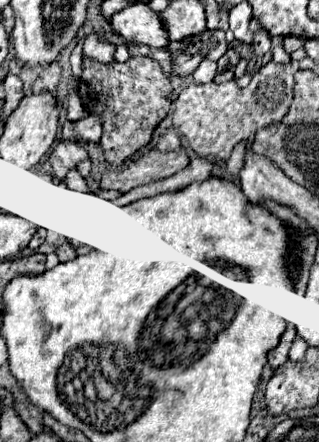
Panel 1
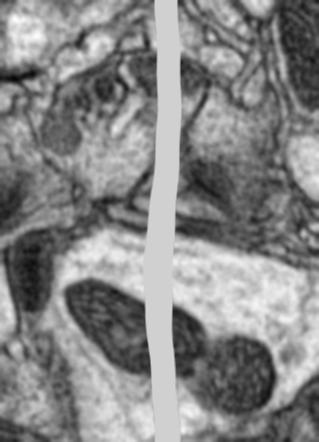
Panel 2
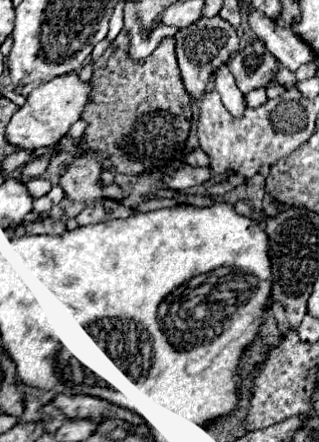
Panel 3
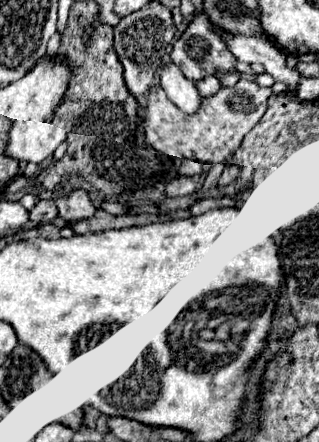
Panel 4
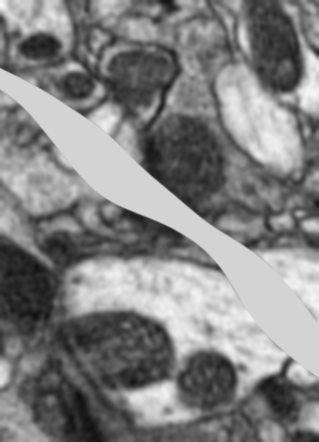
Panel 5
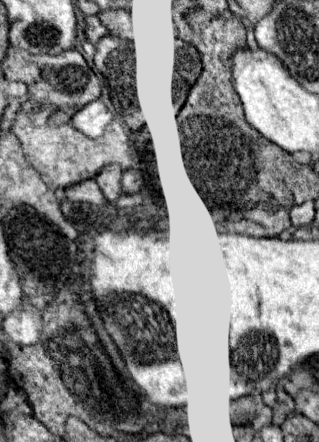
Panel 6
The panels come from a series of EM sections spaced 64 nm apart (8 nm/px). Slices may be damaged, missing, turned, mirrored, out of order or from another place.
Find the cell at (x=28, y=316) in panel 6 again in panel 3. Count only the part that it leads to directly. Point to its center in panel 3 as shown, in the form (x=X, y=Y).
(x=311, y=332)

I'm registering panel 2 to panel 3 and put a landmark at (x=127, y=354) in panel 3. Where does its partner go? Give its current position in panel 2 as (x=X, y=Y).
(x=233, y=379)

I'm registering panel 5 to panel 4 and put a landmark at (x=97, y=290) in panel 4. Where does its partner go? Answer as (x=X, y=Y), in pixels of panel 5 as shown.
(x=212, y=322)

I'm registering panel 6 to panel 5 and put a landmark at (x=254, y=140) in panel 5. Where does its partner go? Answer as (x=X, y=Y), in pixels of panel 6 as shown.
(x=284, y=130)

